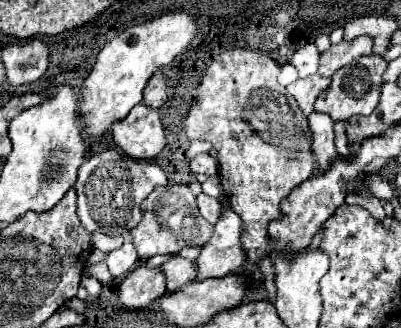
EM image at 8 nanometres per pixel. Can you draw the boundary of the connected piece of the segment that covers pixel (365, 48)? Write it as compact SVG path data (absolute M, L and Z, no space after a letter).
M356 38L350 42L340 42L336 46L330 46L322 56L318 64L318 72L322 76L332 76L336 70L344 68L352 60L356 60L362 54L372 54L372 42L368 38Z

